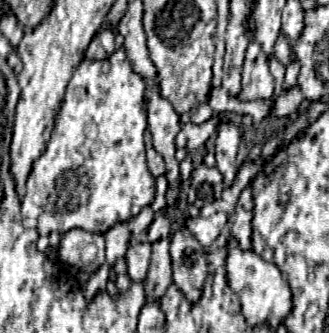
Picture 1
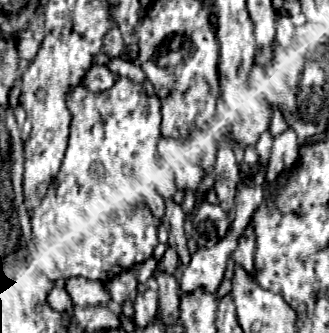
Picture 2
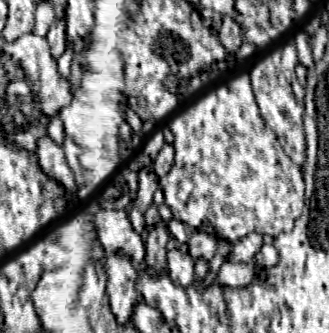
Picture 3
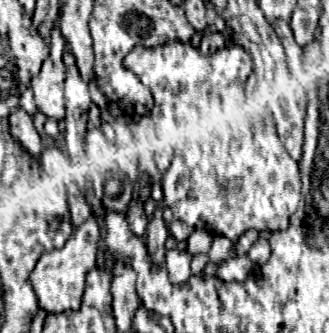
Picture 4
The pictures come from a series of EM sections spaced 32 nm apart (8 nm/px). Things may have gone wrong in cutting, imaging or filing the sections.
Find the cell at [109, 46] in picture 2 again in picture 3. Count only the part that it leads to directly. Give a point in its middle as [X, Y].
[231, 35]

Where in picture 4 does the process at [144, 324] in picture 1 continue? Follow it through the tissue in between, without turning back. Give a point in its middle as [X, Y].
[143, 322]

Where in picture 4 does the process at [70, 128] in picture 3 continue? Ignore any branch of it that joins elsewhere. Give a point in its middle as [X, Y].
[48, 86]

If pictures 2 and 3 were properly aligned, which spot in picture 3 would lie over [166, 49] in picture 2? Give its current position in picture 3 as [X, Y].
[177, 46]

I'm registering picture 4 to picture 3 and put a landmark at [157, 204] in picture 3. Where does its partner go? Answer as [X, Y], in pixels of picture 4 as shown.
[156, 201]

